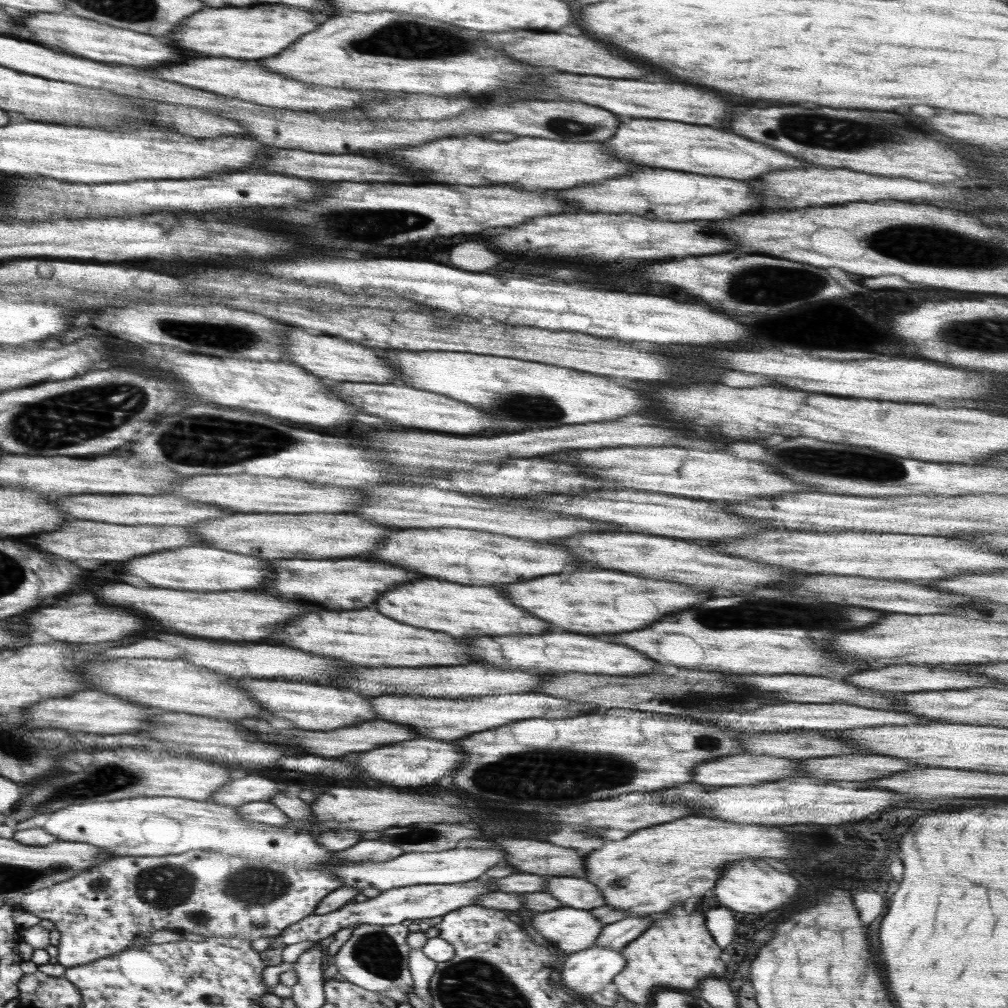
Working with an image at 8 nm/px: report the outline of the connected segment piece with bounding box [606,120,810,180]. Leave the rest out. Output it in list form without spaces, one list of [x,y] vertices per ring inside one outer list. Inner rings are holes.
[[[632,120],[628,124],[622,124],[614,138],[610,138],[606,144],[620,158],[630,158],[638,164],[706,176],[724,176],[734,180],[748,180],[786,168],[810,168],[810,164],[802,162],[800,158],[794,158],[750,138],[742,138],[734,132],[724,132],[710,126],[692,126],[674,120]]]

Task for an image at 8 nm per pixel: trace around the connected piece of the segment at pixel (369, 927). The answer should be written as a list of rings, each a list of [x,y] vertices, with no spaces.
[[[407,923],[394,925],[360,924],[352,932],[339,951],[335,954],[336,968],[344,980],[361,986],[374,993],[383,993],[394,1002],[408,1002],[408,993],[413,991],[413,978],[408,969],[410,946],[406,943],[409,931]]]

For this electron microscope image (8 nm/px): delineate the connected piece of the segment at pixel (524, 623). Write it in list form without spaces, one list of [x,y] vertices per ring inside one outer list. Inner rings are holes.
[[[418,580],[412,584],[398,586],[396,590],[390,590],[378,598],[378,610],[380,614],[394,618],[398,622],[418,626],[418,628],[430,628],[448,632],[452,636],[510,636],[510,634],[544,634],[550,630],[542,618],[536,618],[522,610],[520,606],[514,606],[506,596],[502,586],[462,586],[456,582],[446,580]]]

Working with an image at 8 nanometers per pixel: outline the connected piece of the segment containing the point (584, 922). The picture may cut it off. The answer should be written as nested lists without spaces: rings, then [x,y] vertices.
[[[558,908],[534,914],[526,923],[532,924],[551,944],[556,944],[554,947],[560,948],[564,956],[592,947],[604,928],[604,923],[580,908]]]

